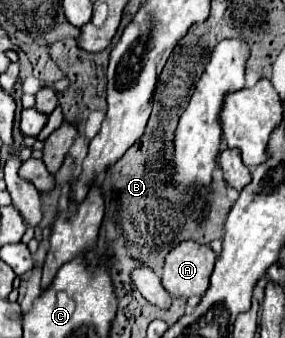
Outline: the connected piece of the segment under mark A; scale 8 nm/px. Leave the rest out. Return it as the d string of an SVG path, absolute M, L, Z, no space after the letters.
M181 242L165 258L163 286L179 298L203 296L215 266L215 252L207 244Z

